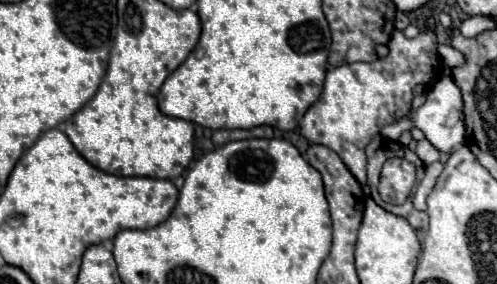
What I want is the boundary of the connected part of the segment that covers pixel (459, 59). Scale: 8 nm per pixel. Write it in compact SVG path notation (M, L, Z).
M440 44L438 52L440 52L440 58L442 58L444 66L448 66L448 68L458 68L458 66L464 66L466 64L466 56L460 50L456 50L454 46Z

